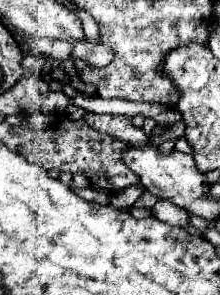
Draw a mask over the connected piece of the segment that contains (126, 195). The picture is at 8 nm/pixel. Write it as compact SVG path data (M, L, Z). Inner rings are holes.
M131 185L131 187L127 187L127 189L123 189L123 191L119 191L117 195L113 195L111 197L111 205L115 205L117 209L129 209L141 195L145 193L145 187L141 185Z

